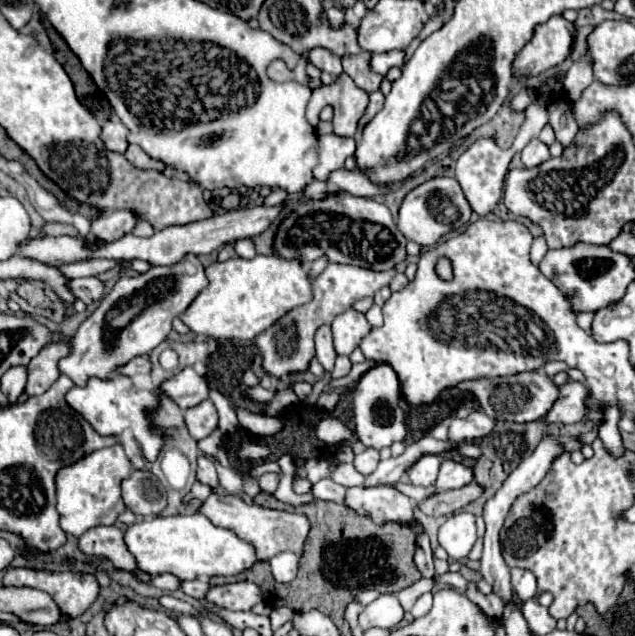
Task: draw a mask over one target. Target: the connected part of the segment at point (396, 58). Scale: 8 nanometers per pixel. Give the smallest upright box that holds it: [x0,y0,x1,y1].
[369,51,405,75]

